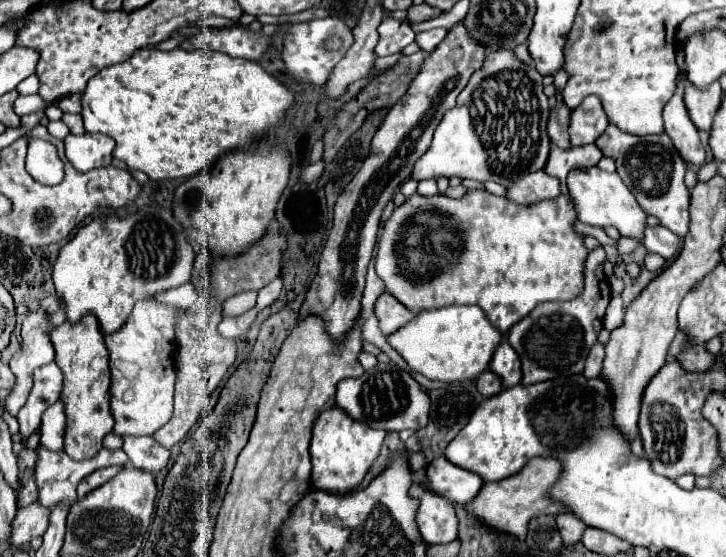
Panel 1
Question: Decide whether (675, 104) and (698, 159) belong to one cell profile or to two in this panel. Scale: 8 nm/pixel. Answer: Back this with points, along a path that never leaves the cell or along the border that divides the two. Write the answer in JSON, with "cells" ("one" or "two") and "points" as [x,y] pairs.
{"cells":"one","points":[[689,132]]}

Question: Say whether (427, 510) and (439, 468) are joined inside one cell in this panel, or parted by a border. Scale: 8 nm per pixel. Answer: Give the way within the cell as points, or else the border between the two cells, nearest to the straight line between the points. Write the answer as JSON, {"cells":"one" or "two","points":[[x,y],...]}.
{"cells":"two","points":[[421,479],[423,486],[428,491],[441,495],[455,504]]}

